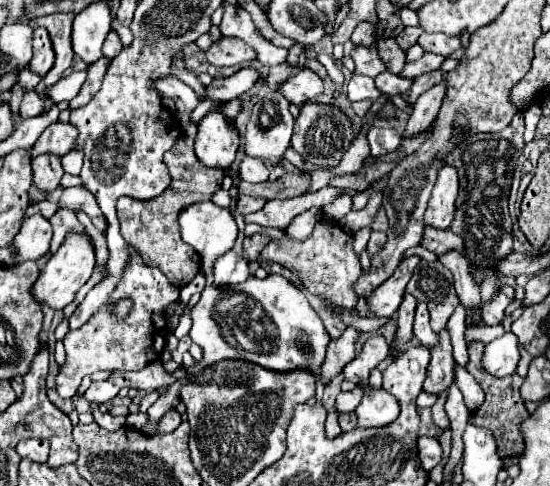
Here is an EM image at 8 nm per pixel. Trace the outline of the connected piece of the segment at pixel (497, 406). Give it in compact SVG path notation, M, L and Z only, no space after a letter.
M474 341L468 345L468 353L470 353L470 361L468 361L468 373L476 379L476 383L482 387L482 391L486 393L486 401L482 403L480 409L476 409L472 415L470 415L470 421L478 427L486 427L492 431L496 443L498 443L498 455L500 457L520 457L522 451L524 451L524 445L522 445L522 435L518 431L520 423L530 415L524 407L524 401L518 393L520 385L522 385L522 379L520 381L508 381L508 379L498 379L486 371L482 371L482 363L480 363L480 357L482 357L482 347L484 343L480 341Z

